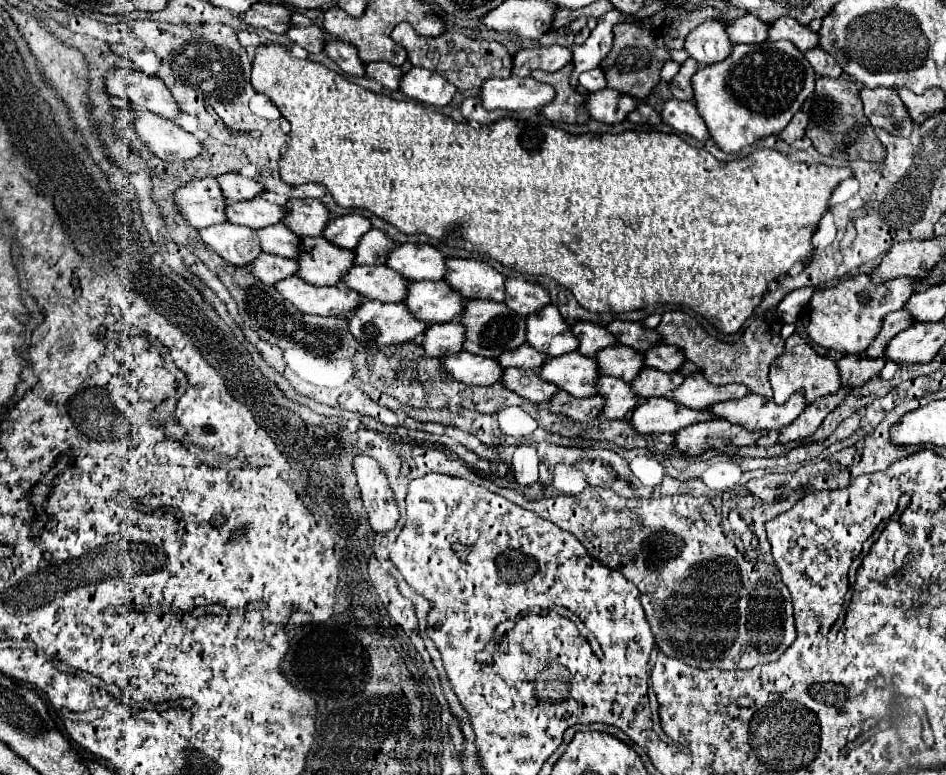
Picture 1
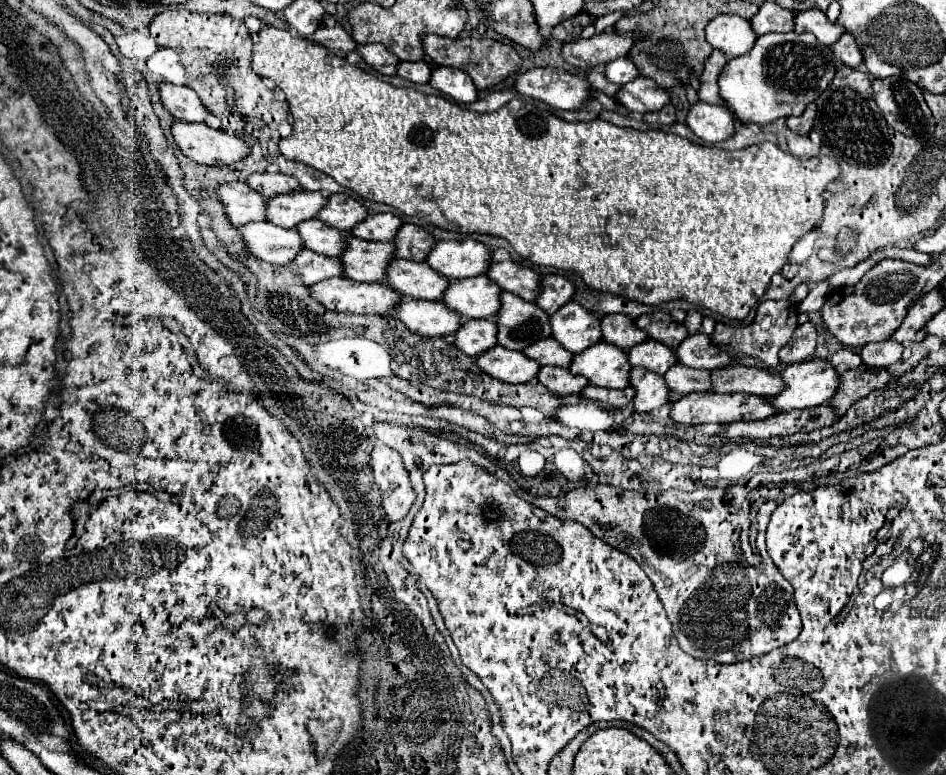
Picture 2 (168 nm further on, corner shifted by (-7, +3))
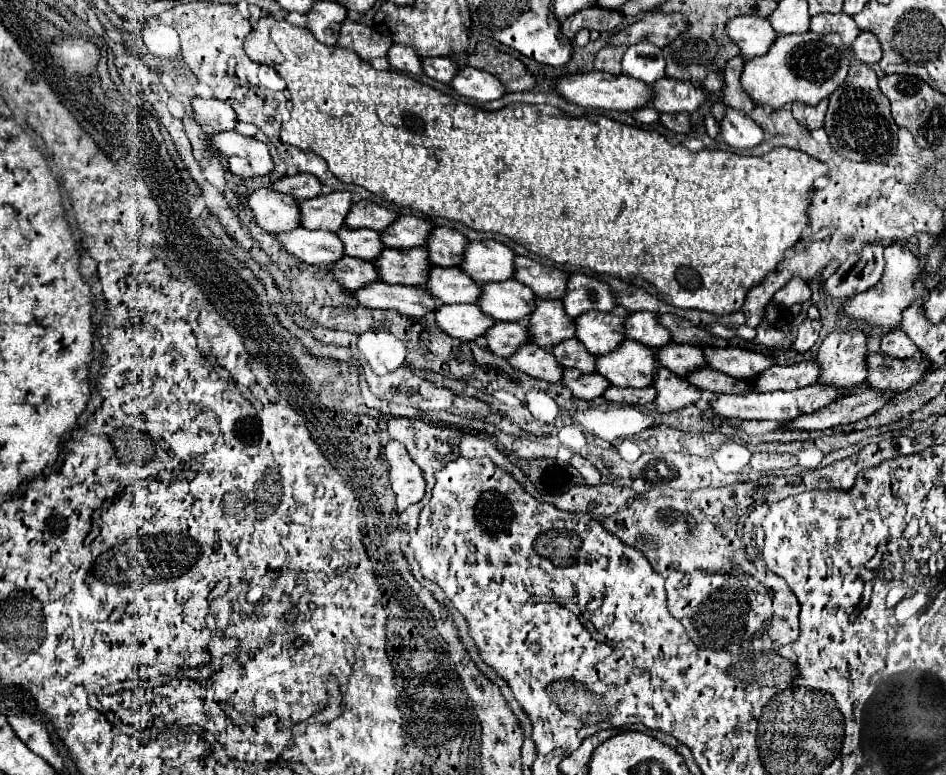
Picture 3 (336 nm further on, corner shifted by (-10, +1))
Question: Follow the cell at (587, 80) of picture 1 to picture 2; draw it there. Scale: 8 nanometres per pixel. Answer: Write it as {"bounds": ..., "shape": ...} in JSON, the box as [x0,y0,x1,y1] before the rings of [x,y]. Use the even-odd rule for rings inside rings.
{"bounds":[604,58,638,84],"shape":[[[618,58],[618,60],[612,60],[610,64],[606,64],[604,76],[606,76],[606,80],[610,80],[614,84],[626,84],[638,76],[638,70],[628,58]]]}

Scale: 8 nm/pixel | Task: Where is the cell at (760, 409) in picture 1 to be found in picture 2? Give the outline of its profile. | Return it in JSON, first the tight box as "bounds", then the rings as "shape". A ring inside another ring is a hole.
{"bounds":[768,358,838,412],"shape":[[[820,358],[790,364],[778,376],[786,388],[778,396],[768,398],[776,412],[792,412],[826,404],[838,388],[838,374]]]}

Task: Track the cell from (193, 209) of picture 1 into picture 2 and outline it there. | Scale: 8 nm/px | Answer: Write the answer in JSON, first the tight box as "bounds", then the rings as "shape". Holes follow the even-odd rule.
{"bounds":[216,182,264,226],"shape":[[[228,182],[216,188],[218,200],[232,226],[264,220],[264,200],[258,192],[248,188],[246,182]]]}

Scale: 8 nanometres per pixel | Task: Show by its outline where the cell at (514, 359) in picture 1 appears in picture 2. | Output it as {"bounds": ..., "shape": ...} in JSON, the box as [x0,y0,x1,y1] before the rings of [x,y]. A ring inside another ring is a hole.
{"bounds":[522,338,572,366],"shape":[[[544,338],[544,340],[538,340],[536,344],[530,344],[528,348],[522,350],[522,354],[526,358],[532,358],[536,360],[540,366],[570,366],[570,358],[572,354],[568,350],[564,350],[554,338]]]}

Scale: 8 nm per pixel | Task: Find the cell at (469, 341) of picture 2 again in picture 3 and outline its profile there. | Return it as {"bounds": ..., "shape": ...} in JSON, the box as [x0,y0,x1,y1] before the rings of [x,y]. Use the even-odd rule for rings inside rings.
{"bounds":[485,322,529,358],"shape":[[[495,322],[495,326],[485,334],[489,350],[497,356],[509,358],[513,350],[521,344],[529,344],[529,330],[519,322]]]}

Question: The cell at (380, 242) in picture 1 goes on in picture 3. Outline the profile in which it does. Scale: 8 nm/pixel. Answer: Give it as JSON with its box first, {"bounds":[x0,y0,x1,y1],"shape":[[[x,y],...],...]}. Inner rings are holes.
{"bounds":[427,228,469,266],"shape":[[[435,228],[427,240],[429,260],[435,266],[457,266],[457,262],[461,262],[461,254],[465,252],[467,242],[469,240],[455,228]]]}

